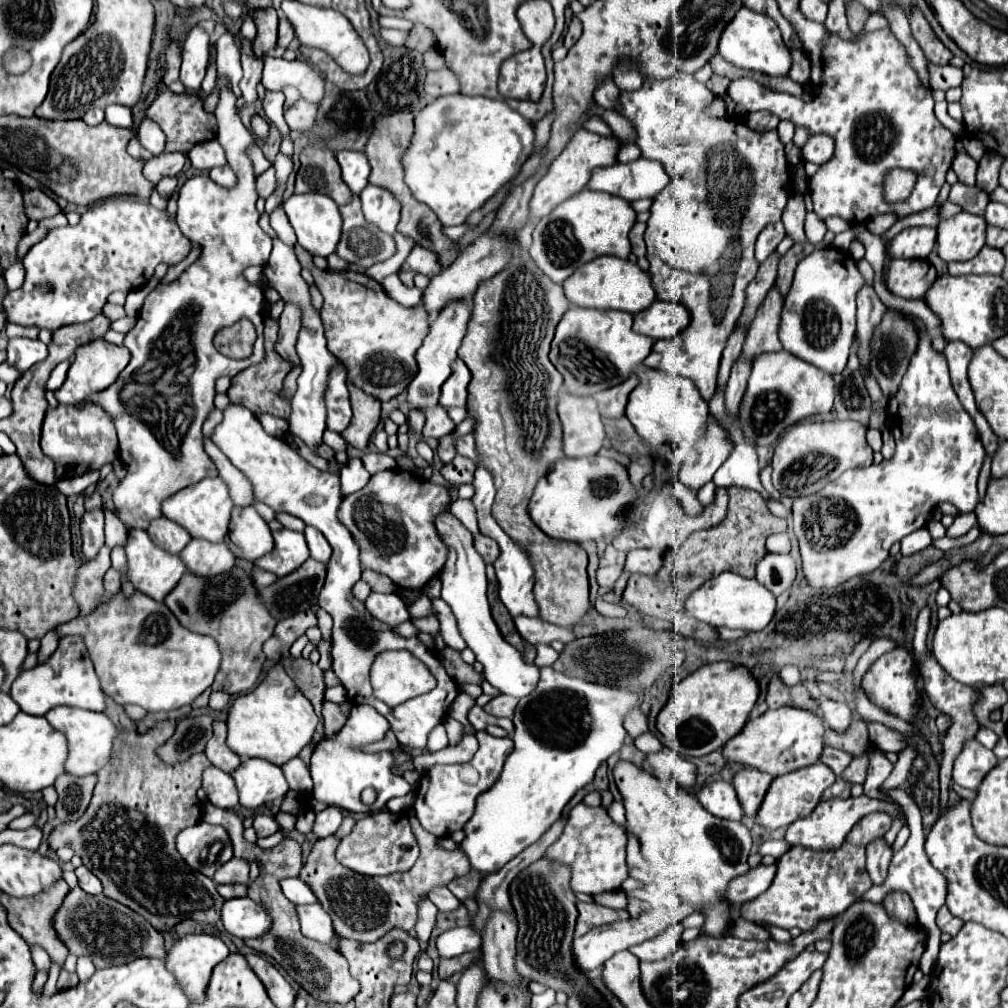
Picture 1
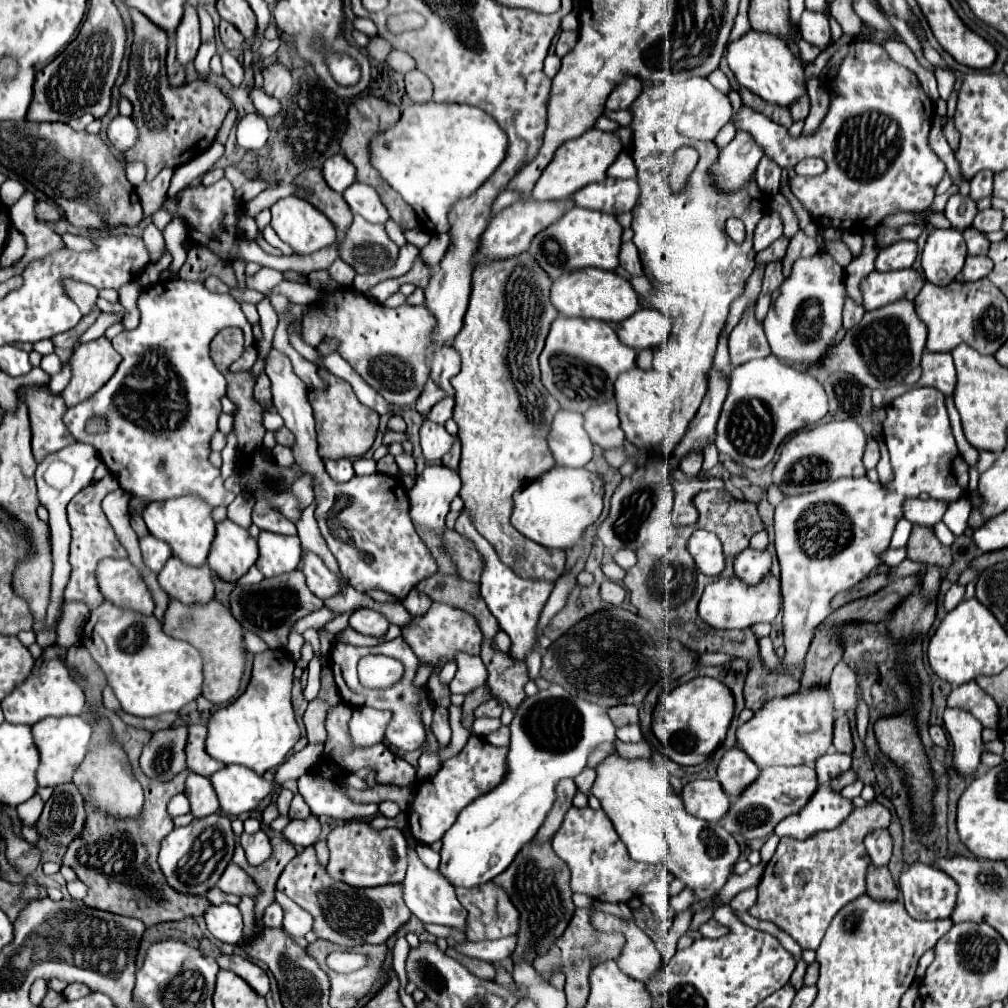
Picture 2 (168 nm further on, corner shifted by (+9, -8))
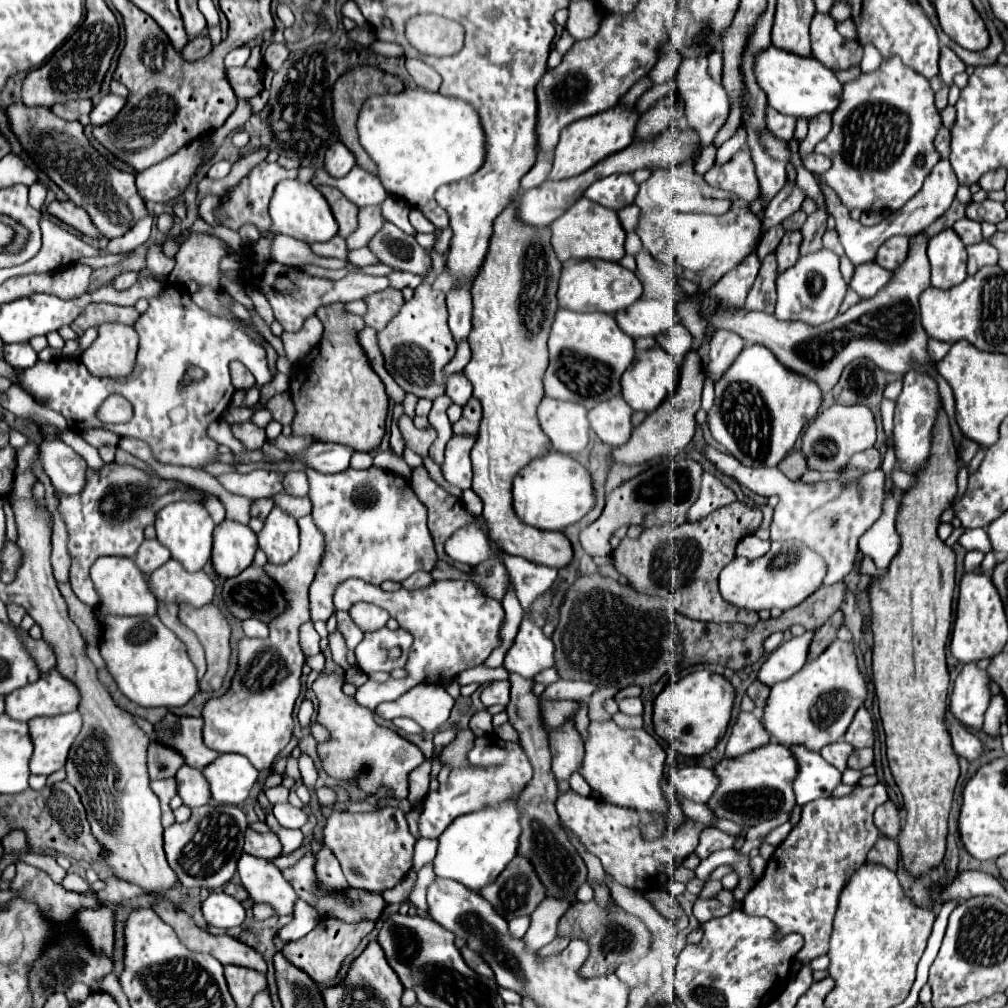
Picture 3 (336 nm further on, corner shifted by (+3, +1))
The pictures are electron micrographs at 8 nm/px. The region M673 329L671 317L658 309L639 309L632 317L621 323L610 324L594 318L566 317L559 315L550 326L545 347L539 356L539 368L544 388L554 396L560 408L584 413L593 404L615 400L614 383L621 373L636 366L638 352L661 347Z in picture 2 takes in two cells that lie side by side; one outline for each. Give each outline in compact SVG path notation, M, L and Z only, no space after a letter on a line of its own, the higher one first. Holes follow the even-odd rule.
M639 309L632 317L613 324L613 328L620 342L640 352L661 347L671 334L673 322L658 309Z
M559 315L539 356L542 384L560 408L584 413L593 404L615 400L614 383L621 373L636 366L638 352L620 342L613 324L607 321Z

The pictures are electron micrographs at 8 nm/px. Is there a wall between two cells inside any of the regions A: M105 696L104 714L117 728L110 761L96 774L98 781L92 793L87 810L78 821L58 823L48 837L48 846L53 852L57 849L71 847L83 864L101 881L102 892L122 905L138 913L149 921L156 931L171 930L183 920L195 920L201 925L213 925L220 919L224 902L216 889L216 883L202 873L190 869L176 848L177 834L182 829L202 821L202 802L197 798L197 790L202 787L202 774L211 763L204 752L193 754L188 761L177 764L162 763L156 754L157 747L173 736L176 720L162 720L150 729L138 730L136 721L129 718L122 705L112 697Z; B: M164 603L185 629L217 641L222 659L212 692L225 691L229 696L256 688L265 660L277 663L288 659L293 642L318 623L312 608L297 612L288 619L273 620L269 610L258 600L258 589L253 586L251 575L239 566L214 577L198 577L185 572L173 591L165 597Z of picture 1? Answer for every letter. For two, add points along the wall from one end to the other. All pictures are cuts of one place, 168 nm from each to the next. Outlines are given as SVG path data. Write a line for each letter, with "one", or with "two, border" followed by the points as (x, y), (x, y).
A: one
B: two, border (276, 622), (273, 625), (272, 632), (261, 647), (266, 658)

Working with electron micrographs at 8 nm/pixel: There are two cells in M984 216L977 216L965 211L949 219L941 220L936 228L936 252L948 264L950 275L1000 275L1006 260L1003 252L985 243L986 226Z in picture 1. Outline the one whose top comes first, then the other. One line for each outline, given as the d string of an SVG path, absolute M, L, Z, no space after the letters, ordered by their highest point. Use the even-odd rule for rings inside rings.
M965 211L941 220L936 228L937 255L947 264L973 259L986 244L987 225L984 216Z
M985 244L981 252L969 261L949 262L950 275L1000 275L1003 272L1006 260L1003 252Z

